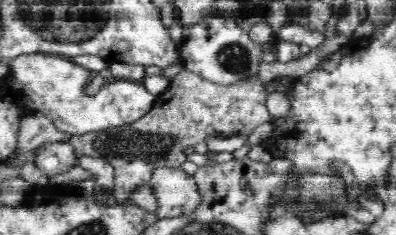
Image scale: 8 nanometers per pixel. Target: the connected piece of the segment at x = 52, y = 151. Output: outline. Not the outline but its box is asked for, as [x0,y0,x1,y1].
[34,141,78,177]

